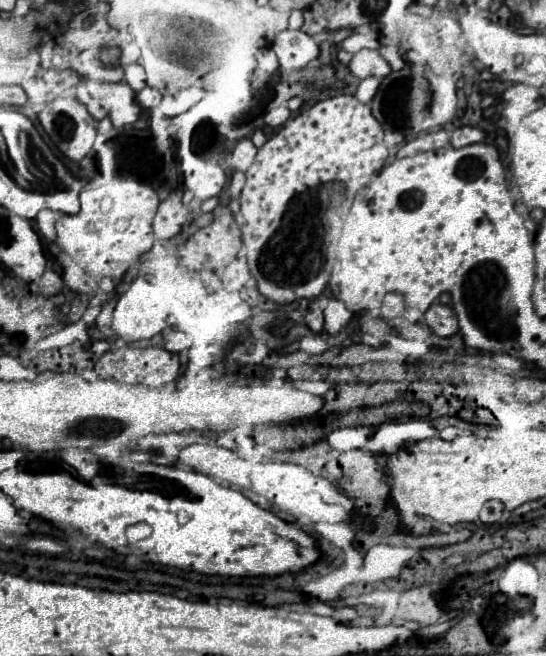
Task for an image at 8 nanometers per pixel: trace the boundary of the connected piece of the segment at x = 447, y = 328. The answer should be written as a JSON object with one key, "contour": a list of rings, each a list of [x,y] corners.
{"contour":[[[436,303],[424,313],[424,317],[426,317],[426,323],[434,329],[434,333],[438,337],[452,337],[460,331],[458,329],[458,317],[452,311],[452,307]]]}

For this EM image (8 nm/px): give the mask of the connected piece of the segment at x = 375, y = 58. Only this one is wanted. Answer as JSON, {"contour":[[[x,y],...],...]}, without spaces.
{"contour":[[[362,49],[358,51],[350,65],[348,65],[350,73],[358,79],[366,79],[366,77],[376,77],[376,79],[384,79],[386,75],[392,73],[390,65],[378,55],[378,51],[374,49]]]}

